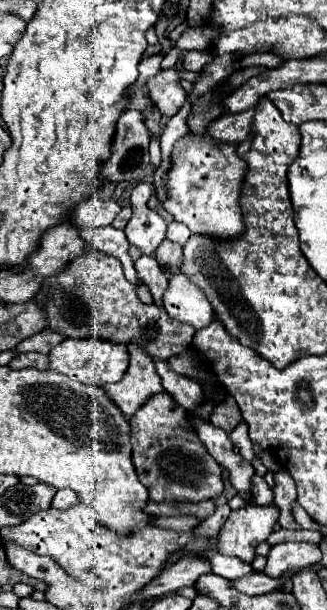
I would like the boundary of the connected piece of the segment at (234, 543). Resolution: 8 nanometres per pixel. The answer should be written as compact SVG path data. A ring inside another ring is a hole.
M249 503L237 511L231 511L219 533L219 553L239 557L243 561L253 561L255 547L267 541L277 521L279 507L275 503Z

